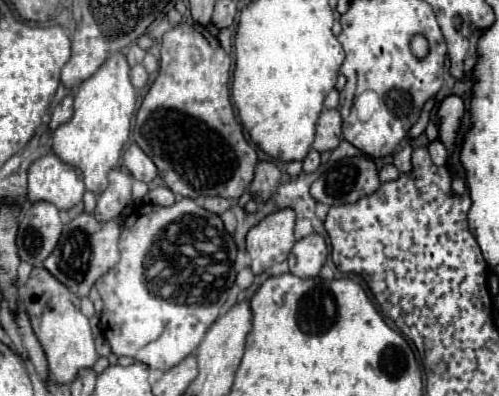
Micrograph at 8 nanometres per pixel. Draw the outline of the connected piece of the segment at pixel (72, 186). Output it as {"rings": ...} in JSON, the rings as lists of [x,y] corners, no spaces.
{"rings":[[[47,153],[29,167],[29,201],[49,201],[59,211],[69,211],[81,201],[85,183],[77,171],[57,155]]]}

